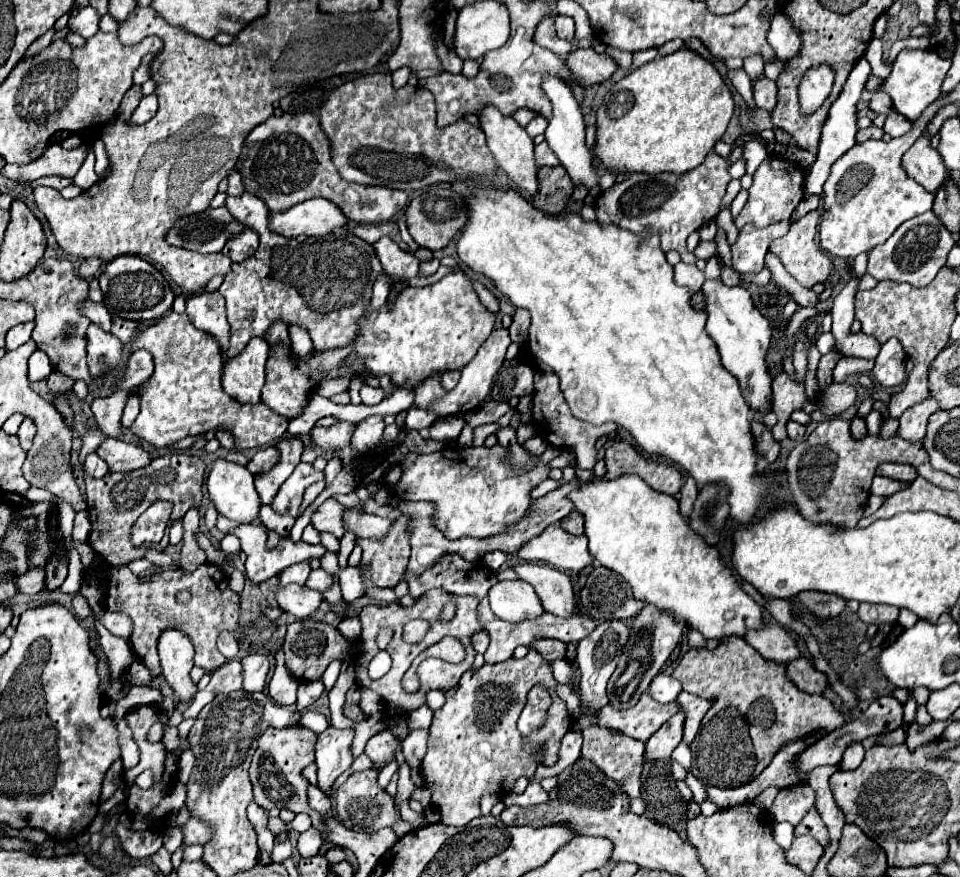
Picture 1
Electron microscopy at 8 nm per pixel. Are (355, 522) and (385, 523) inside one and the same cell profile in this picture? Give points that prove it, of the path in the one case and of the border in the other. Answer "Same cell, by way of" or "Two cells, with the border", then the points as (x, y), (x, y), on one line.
Same cell, by way of (370, 522)

